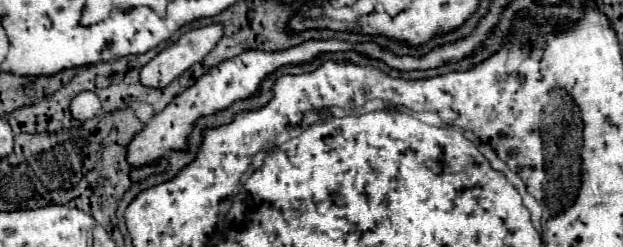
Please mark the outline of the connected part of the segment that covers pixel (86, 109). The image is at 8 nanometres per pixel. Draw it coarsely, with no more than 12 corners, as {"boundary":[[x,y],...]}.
{"boundary":[[92,91],[74,97],[70,111],[78,121],[100,113],[100,99]]}

